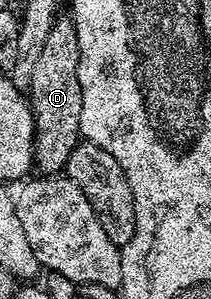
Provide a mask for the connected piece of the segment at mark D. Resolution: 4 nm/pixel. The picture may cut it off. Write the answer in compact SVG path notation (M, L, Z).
M69 17L56 18L49 37L42 46L38 62L34 66L29 90L31 112L35 118L36 172L55 177L66 168L71 150L81 142L79 118L81 117L81 81L77 77L79 50L75 22Z

